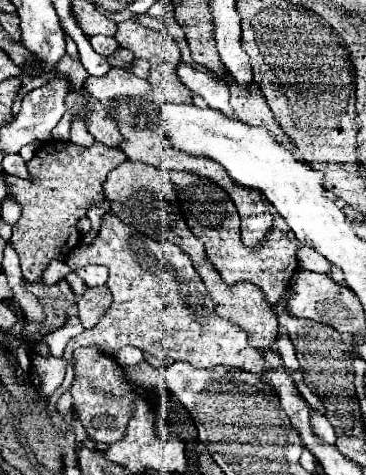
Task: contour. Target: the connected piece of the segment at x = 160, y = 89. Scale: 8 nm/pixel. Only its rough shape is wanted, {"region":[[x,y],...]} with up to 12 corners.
{"region":[[135,19],[115,39],[151,63],[149,97],[133,97],[153,115],[165,103],[193,103],[175,73],[179,47],[169,33]]}

